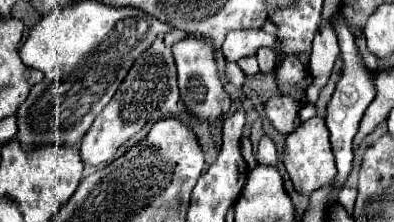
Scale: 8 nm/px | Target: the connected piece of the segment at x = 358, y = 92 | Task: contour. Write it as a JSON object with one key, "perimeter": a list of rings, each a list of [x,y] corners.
{"perimeter":[[[335,17],[333,19],[333,25],[335,25],[335,33],[339,37],[339,47],[341,47],[341,59],[343,59],[343,73],[341,73],[341,79],[335,87],[335,93],[327,105],[327,117],[325,117],[325,123],[327,123],[327,129],[331,133],[331,147],[333,147],[333,153],[335,153],[335,161],[337,161],[337,177],[333,179],[333,187],[337,189],[337,193],[341,191],[343,183],[347,181],[349,173],[351,173],[351,167],[353,167],[353,137],[357,133],[357,127],[359,127],[359,121],[365,113],[365,109],[369,107],[369,103],[375,99],[377,95],[377,89],[375,89],[375,77],[373,73],[365,67],[363,59],[361,59],[361,53],[355,45],[355,39],[353,39],[353,33],[345,29],[345,23],[341,21],[341,17]]]}

